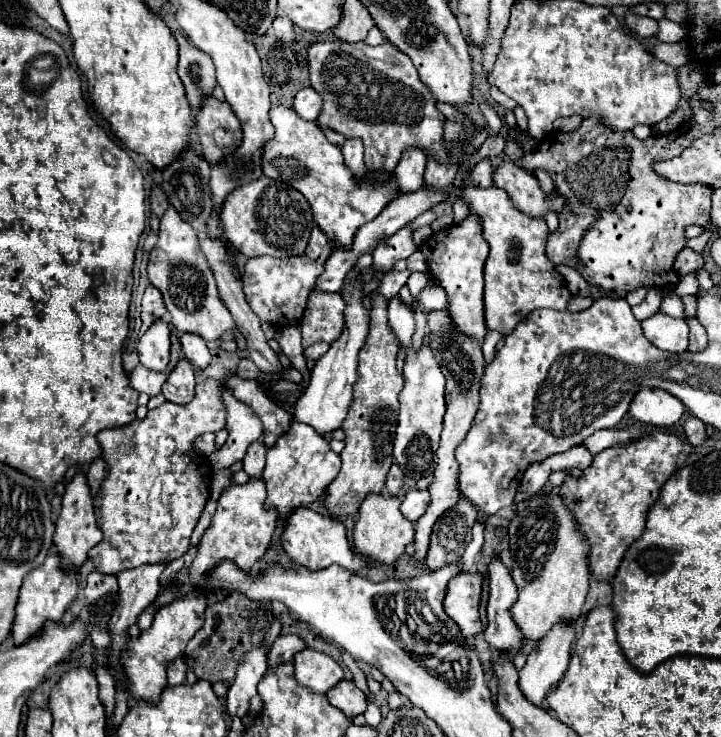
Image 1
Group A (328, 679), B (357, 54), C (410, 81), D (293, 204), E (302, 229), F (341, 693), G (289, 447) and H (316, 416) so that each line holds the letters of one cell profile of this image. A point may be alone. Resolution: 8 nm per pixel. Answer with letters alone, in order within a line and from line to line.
A
B C
D E
F
G
H

